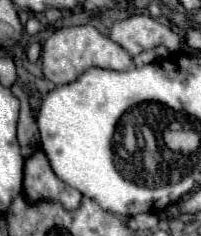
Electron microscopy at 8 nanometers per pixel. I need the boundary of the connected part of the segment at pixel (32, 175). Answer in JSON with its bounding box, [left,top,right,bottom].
[24,149,82,209]

